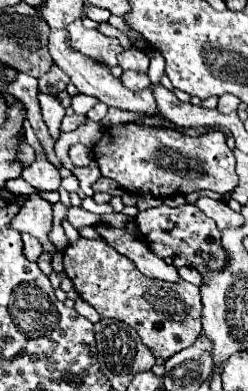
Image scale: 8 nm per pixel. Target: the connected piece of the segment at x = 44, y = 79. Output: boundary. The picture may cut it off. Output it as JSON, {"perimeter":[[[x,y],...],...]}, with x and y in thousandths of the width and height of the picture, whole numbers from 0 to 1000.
{"perimeter":[[[206,169],[206,179],[190,189],[173,189],[157,199],[157,230],[173,240],[206,240],[206,246],[230,246],[246,230],[262,230],[262,220],[286,210],[286,199],[238,174],[238,169]]]}

